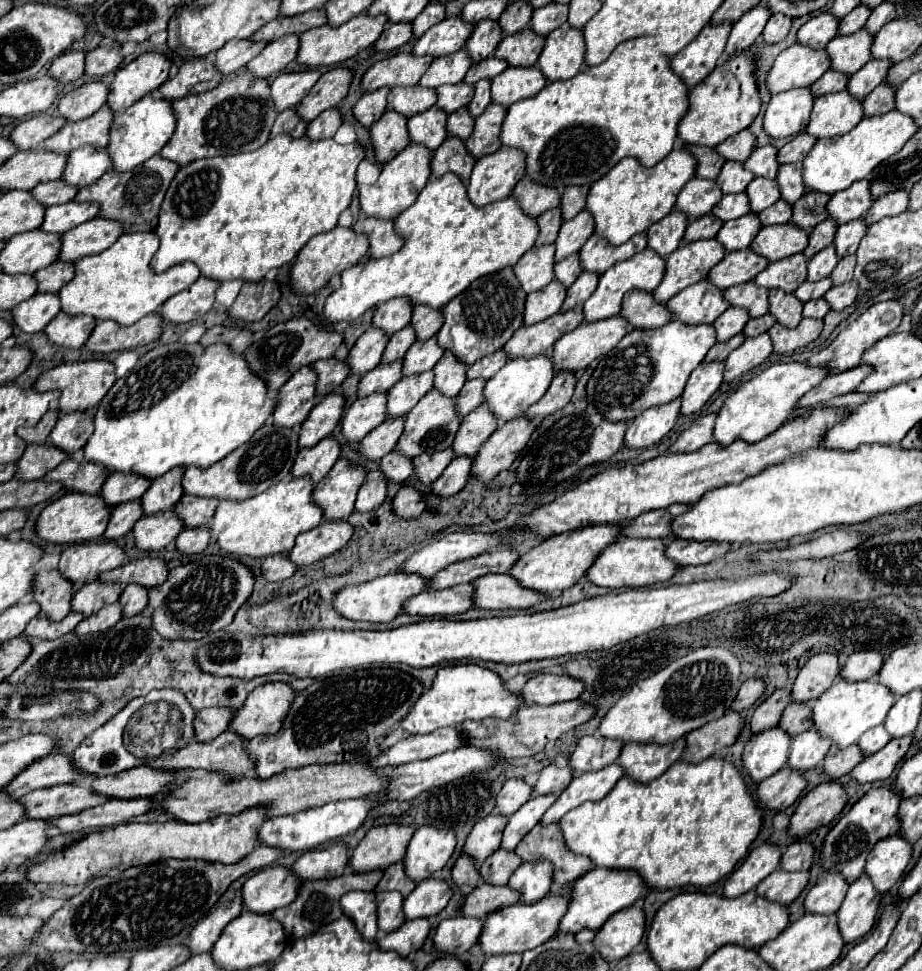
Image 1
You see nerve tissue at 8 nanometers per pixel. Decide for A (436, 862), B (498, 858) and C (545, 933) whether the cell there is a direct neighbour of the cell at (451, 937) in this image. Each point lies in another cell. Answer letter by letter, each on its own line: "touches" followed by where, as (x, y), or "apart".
A: apart
B: apart
C: touches (480, 933)

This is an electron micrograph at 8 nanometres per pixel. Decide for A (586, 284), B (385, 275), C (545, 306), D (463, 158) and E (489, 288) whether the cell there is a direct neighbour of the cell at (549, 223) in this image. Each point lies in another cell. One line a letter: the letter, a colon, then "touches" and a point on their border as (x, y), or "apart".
A: apart
B: touches (539, 231)
C: apart
D: apart
E: apart

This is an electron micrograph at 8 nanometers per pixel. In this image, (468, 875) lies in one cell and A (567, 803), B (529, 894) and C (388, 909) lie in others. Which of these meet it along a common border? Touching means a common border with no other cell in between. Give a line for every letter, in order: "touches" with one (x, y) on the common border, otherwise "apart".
A: apart
B: apart
C: apart

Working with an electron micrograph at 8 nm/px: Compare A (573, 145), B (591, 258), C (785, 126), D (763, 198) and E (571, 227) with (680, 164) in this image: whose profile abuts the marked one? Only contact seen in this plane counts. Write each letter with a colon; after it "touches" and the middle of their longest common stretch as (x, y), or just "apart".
A: touches (638, 160)
B: touches (617, 244)
C: apart
D: apart
E: touches (593, 219)

